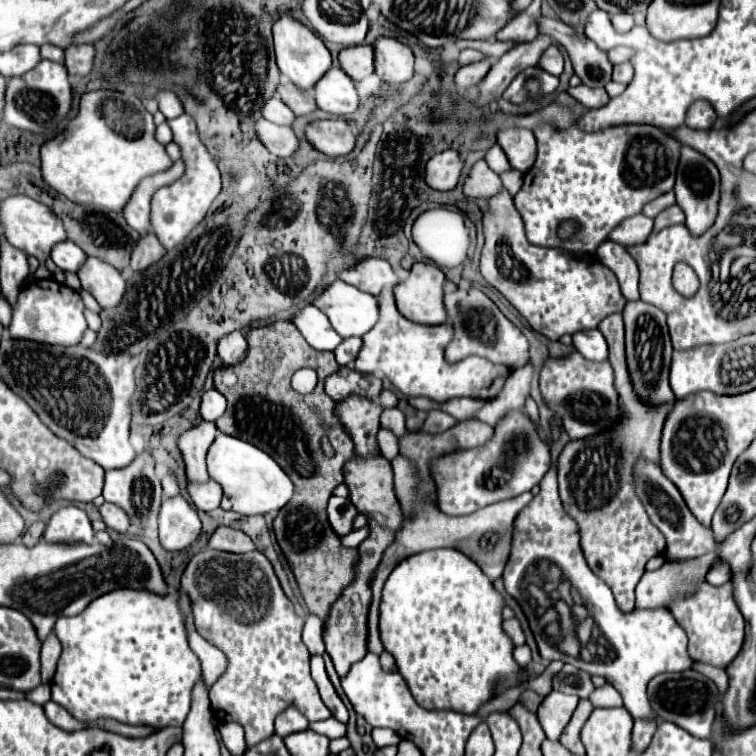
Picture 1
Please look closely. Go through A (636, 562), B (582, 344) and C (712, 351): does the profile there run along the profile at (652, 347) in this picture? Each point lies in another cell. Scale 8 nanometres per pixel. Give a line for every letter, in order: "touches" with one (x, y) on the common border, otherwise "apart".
A: touches (632, 383)
B: apart
C: touches (668, 377)

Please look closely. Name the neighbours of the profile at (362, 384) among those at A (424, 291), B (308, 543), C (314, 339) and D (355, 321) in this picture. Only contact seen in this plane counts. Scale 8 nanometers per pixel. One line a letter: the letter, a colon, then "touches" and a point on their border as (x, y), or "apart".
A: apart
B: touches (325, 390)
C: apart
D: apart

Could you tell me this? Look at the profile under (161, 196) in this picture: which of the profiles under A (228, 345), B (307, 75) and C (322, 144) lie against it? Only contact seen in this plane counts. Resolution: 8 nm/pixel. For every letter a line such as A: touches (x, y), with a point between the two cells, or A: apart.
A: apart
B: apart
C: apart

